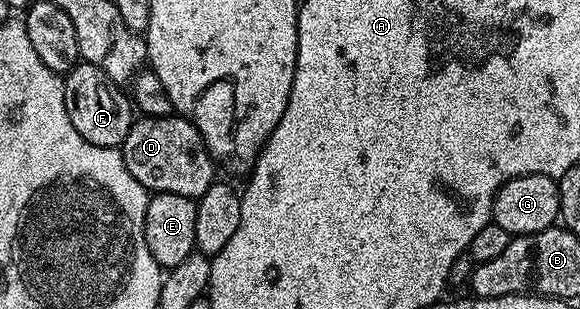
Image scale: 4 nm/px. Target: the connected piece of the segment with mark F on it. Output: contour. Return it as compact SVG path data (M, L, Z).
M79 62L64 76L64 109L68 109L68 118L76 133L92 145L121 148L128 129L134 124L136 112L127 92L119 84L113 83L96 65Z

